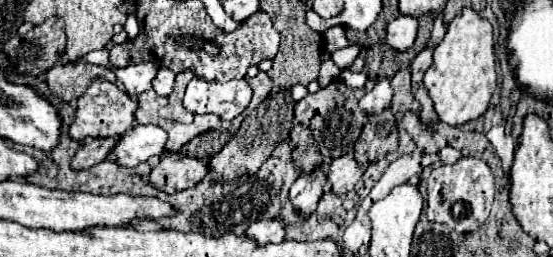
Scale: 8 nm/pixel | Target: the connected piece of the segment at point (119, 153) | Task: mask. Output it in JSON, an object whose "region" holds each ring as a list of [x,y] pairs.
{"region":[[[155,124],[129,128],[111,152],[111,160],[119,166],[137,166],[147,162],[151,156],[161,156],[165,152],[167,132]]]}

